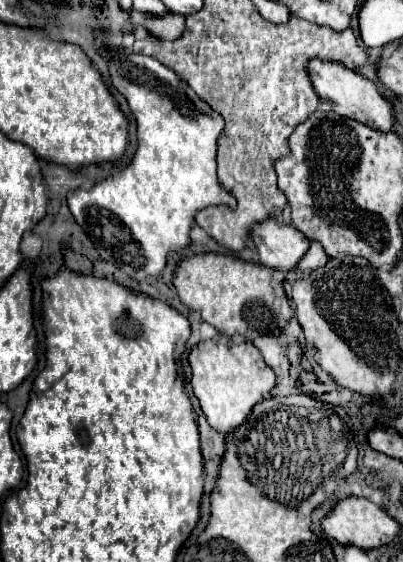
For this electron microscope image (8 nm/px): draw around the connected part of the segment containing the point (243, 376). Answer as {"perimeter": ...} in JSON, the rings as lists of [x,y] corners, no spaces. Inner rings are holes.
{"perimeter":[[[219,334],[195,346],[189,352],[189,362],[193,370],[193,392],[201,402],[209,426],[223,436],[233,434],[237,426],[249,422],[253,406],[265,400],[275,388],[275,372],[265,364],[261,352],[251,342],[229,340]]]}

